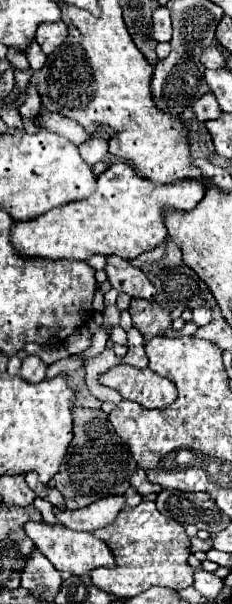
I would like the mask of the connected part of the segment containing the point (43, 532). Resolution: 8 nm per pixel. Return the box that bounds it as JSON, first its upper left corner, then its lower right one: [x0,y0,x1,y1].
[24,522,116,576]

